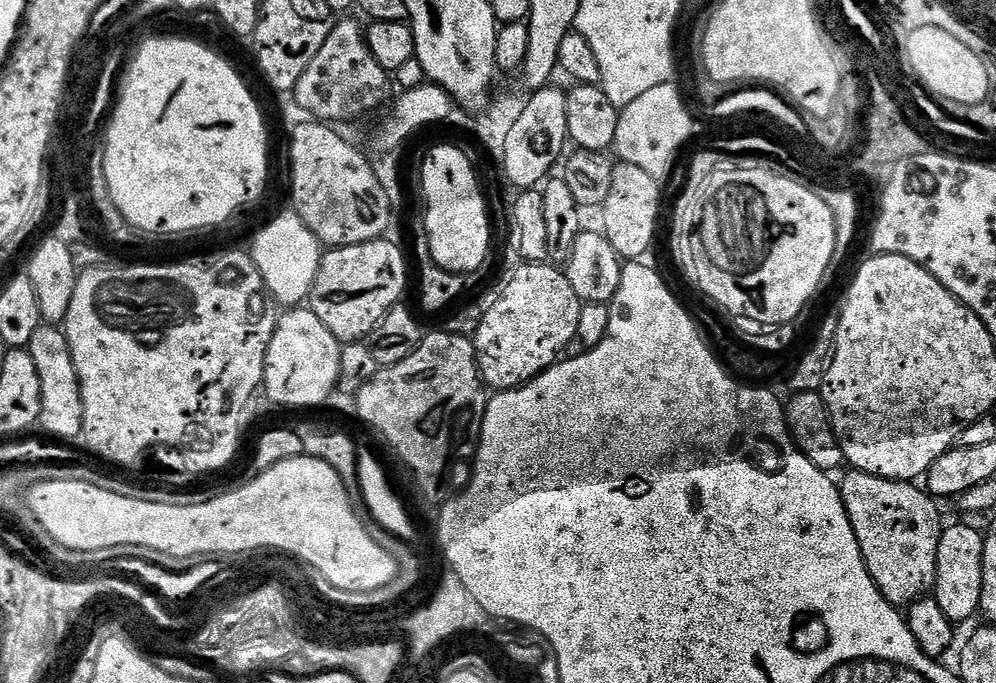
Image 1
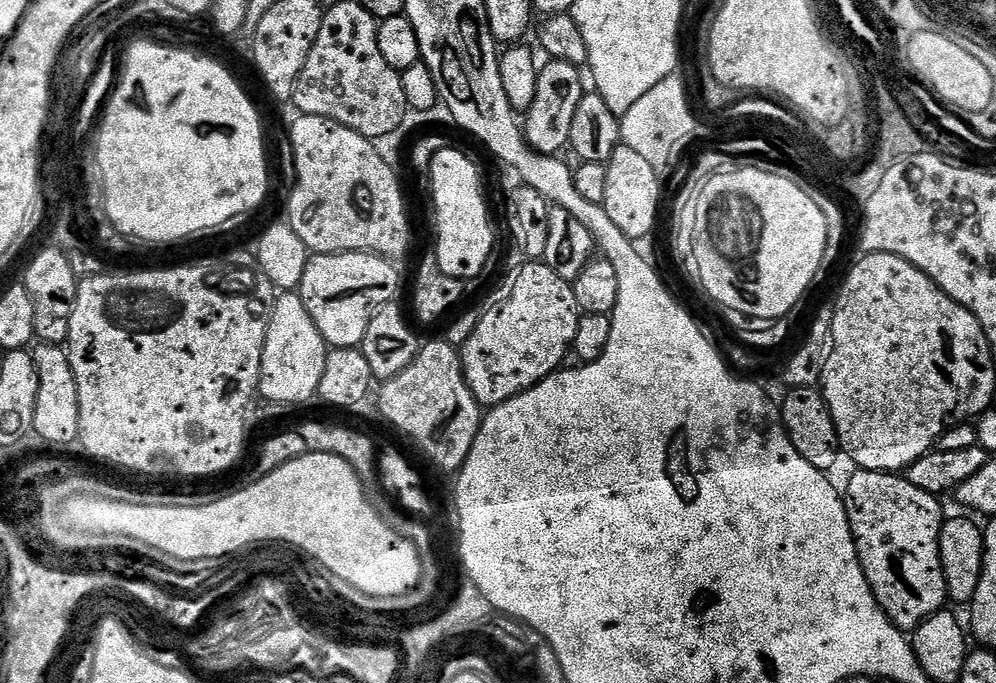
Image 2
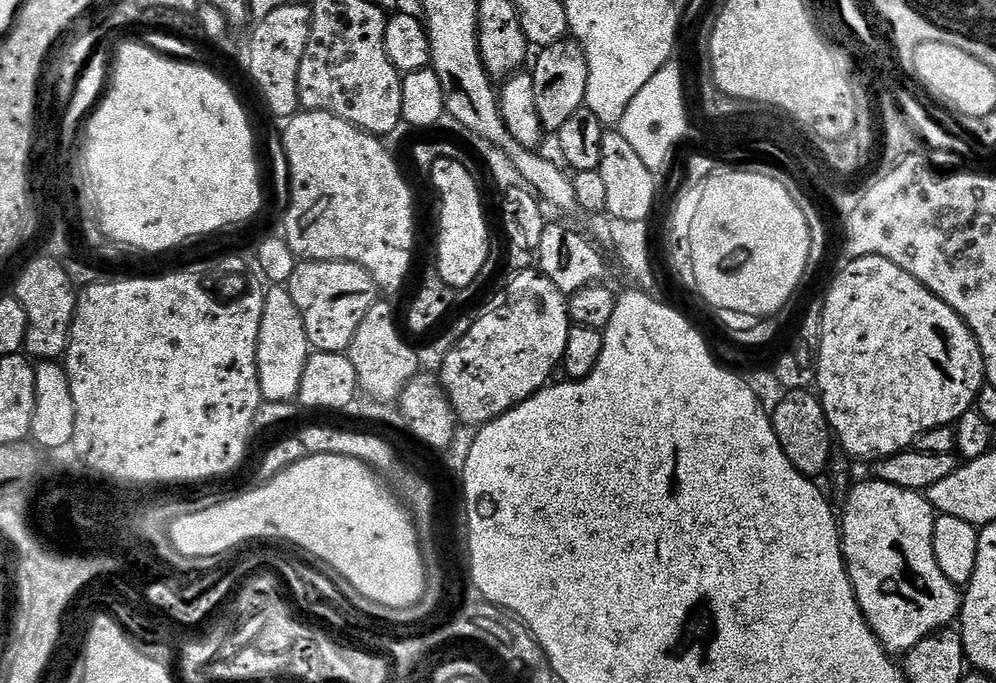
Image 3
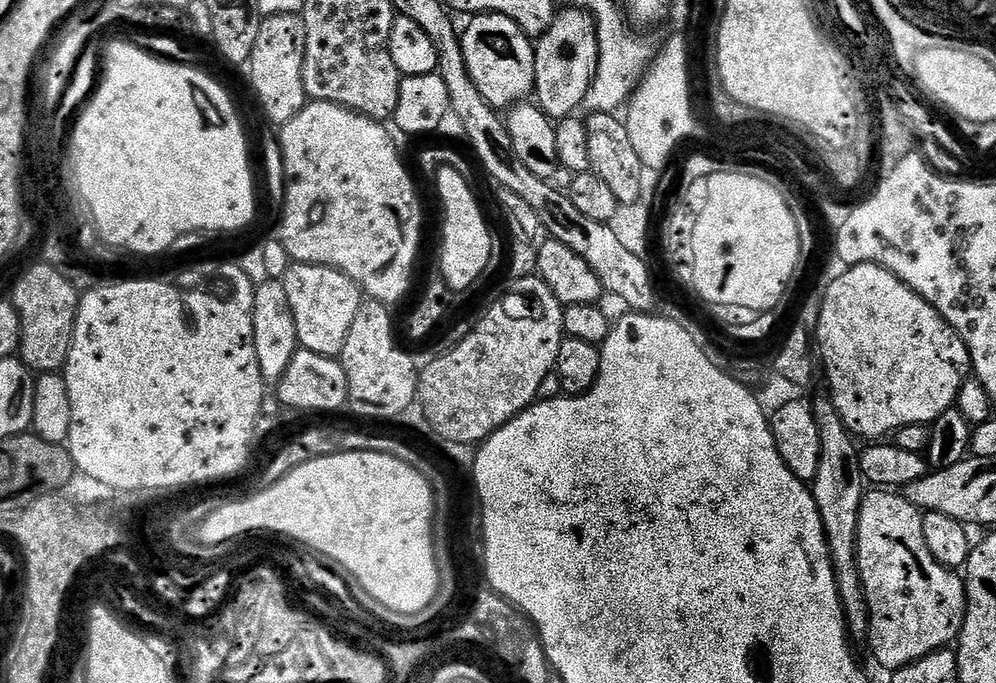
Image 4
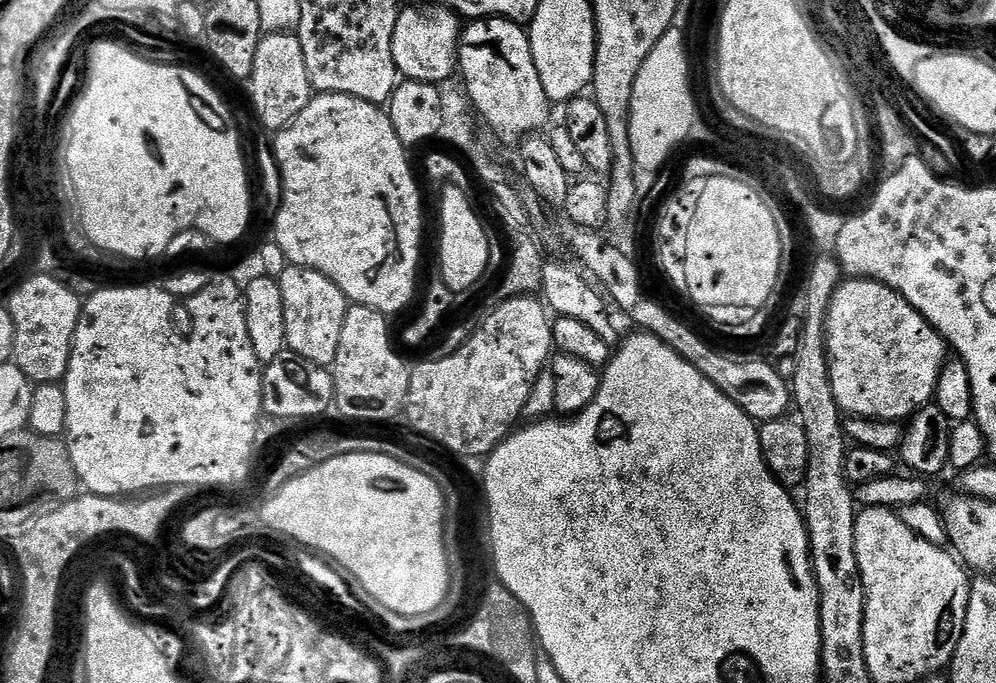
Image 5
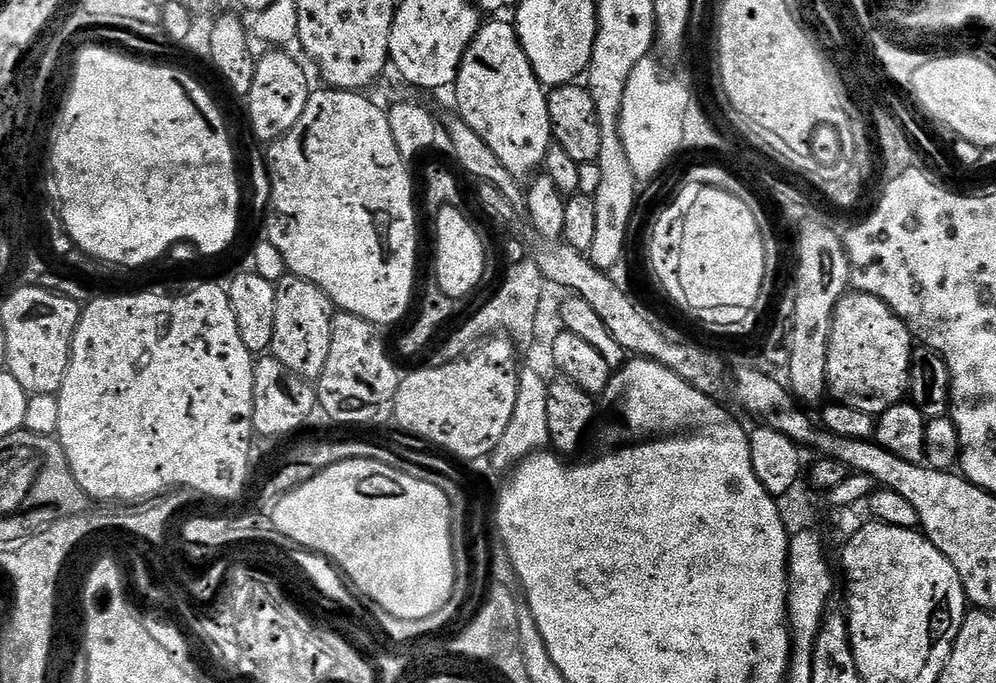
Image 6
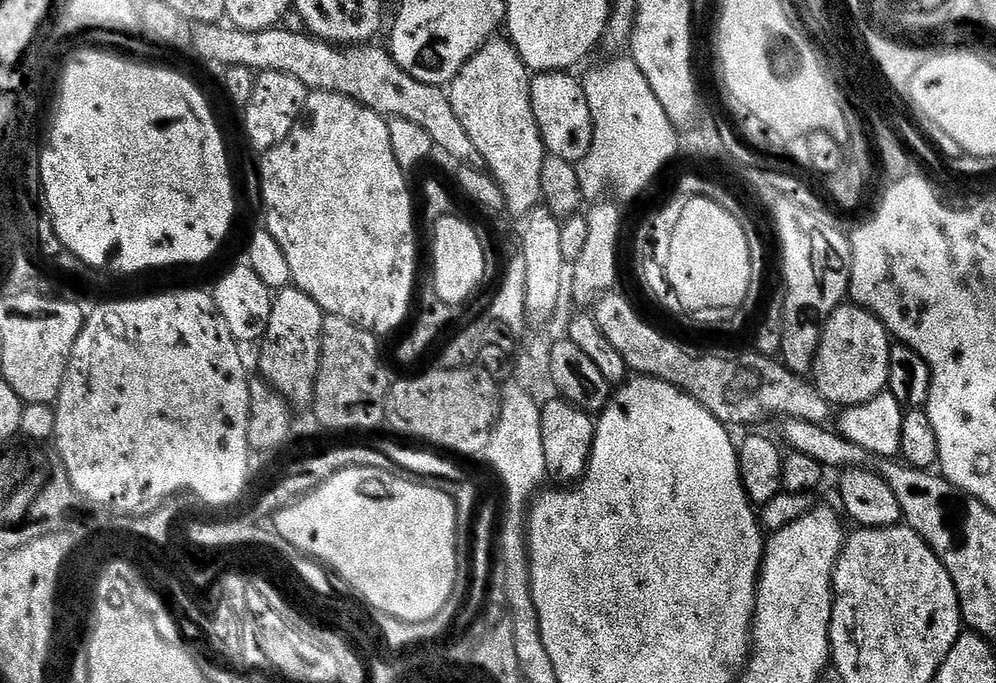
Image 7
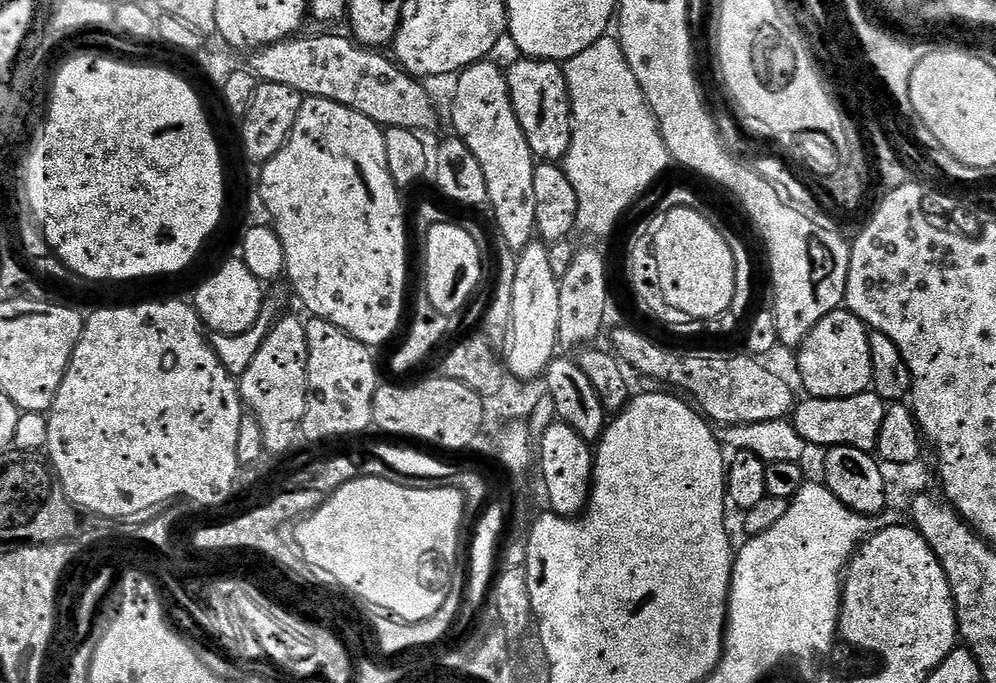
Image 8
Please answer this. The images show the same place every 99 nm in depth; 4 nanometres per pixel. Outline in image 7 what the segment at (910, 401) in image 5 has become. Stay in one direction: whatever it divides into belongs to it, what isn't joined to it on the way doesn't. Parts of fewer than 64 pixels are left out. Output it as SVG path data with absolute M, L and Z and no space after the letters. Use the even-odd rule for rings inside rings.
M844 302L834 309L823 325L824 333L818 346L816 365L810 373L822 398L843 410L870 402L876 395L885 392L889 387L894 361L893 341L887 326L873 312L867 312L859 304L851 302Z

